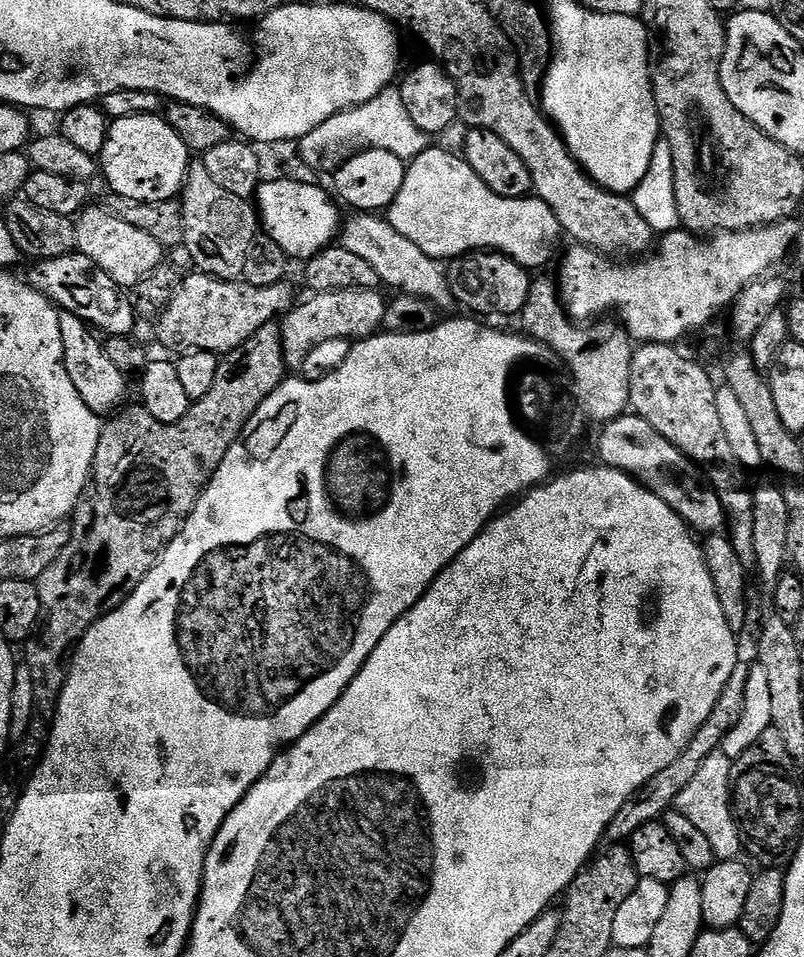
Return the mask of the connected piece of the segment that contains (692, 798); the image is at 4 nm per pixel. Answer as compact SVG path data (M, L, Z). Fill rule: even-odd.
M722 750L710 754L686 785L686 790L678 794L675 811L686 814L690 822L714 846L717 861L734 860L741 855L740 828L732 812L732 762Z

